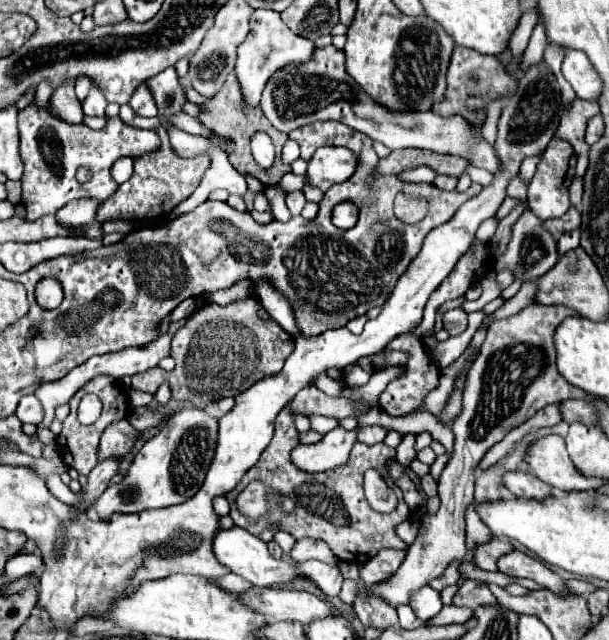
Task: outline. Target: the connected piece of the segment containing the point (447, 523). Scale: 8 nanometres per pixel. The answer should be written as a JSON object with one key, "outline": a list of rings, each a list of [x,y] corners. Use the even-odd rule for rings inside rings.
{"outline":[[[530,303],[528,307],[524,307],[520,313],[500,319],[498,323],[492,323],[488,327],[486,333],[486,341],[482,343],[482,349],[478,353],[478,357],[474,359],[470,371],[466,373],[466,381],[464,381],[464,391],[462,391],[462,411],[460,415],[454,419],[452,423],[452,431],[454,431],[454,451],[450,455],[448,465],[444,467],[440,479],[438,479],[438,495],[440,495],[440,509],[436,515],[424,515],[424,529],[418,533],[414,545],[410,547],[404,563],[400,565],[400,569],[390,575],[390,579],[386,579],[386,583],[376,583],[370,587],[372,595],[382,595],[382,599],[386,599],[386,603],[390,603],[390,607],[398,607],[398,605],[408,605],[410,597],[414,591],[426,587],[430,581],[438,579],[438,575],[442,575],[446,571],[446,567],[452,561],[462,561],[466,557],[466,521],[464,521],[464,513],[466,507],[472,505],[474,501],[474,481],[476,481],[476,471],[478,471],[478,463],[482,461],[482,457],[486,455],[486,451],[496,445],[498,441],[504,439],[504,435],[522,425],[524,421],[528,421],[536,411],[540,411],[542,407],[550,405],[550,403],[558,403],[558,401],[566,401],[566,399],[584,399],[586,393],[578,387],[574,387],[572,383],[566,383],[566,379],[562,379],[562,375],[556,369],[556,351],[554,351],[554,343],[552,343],[552,333],[554,329],[562,323],[564,317],[568,315],[578,315],[574,313],[570,307],[556,307],[556,305],[540,305],[540,303]]]}

